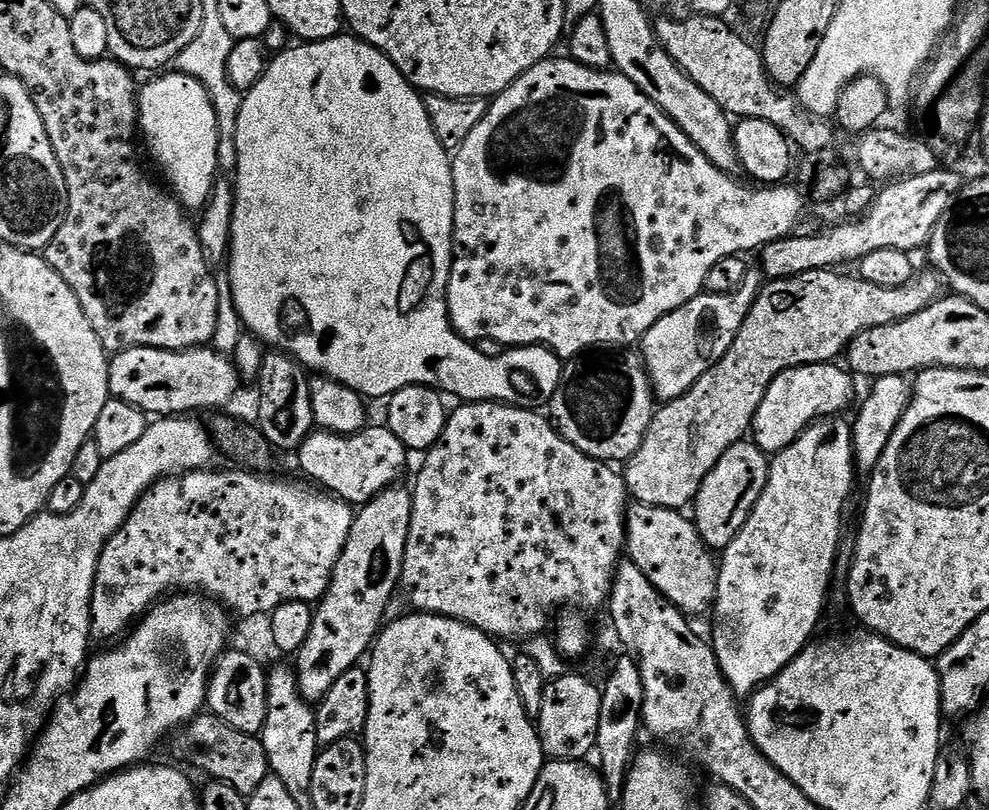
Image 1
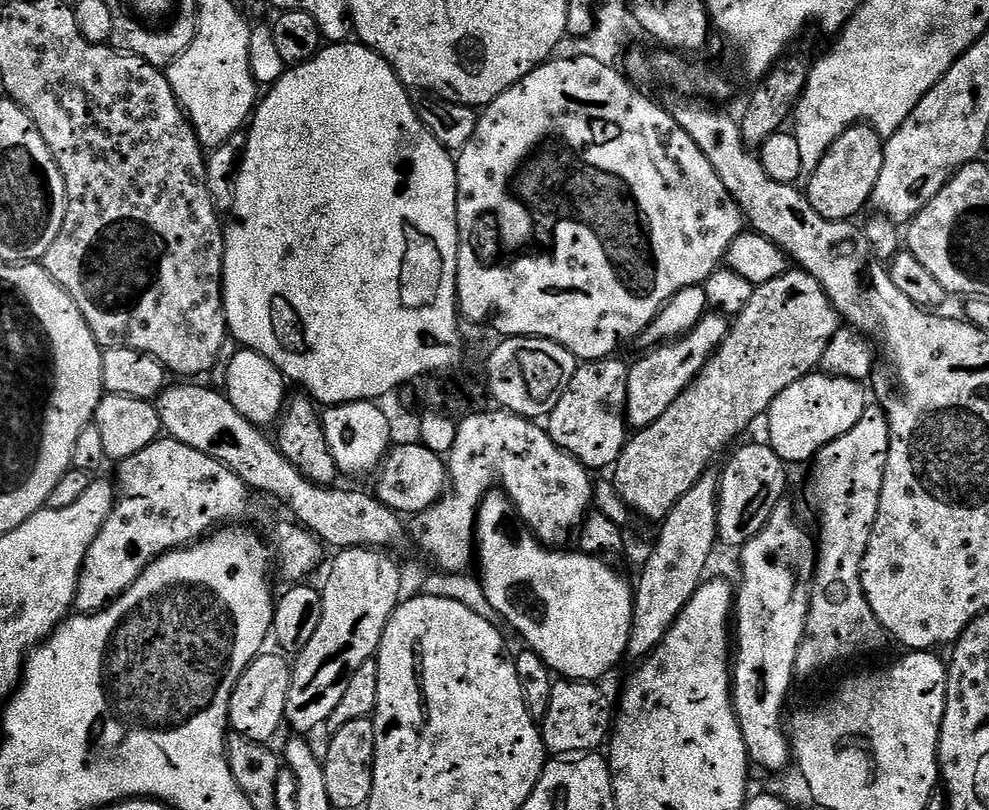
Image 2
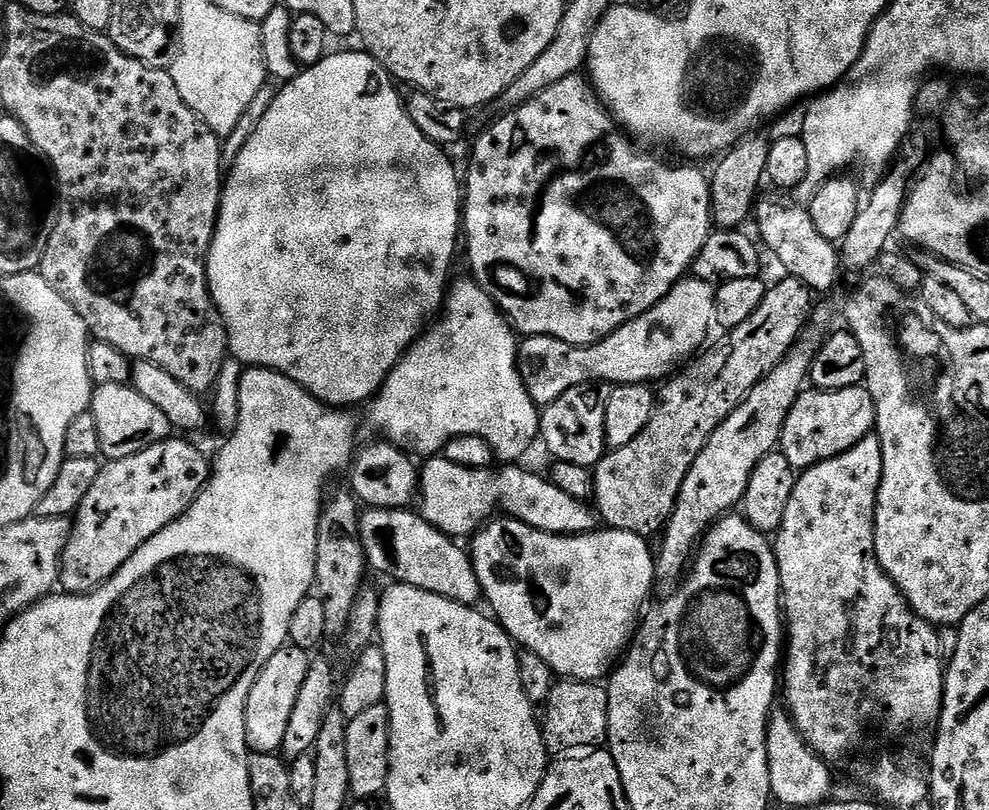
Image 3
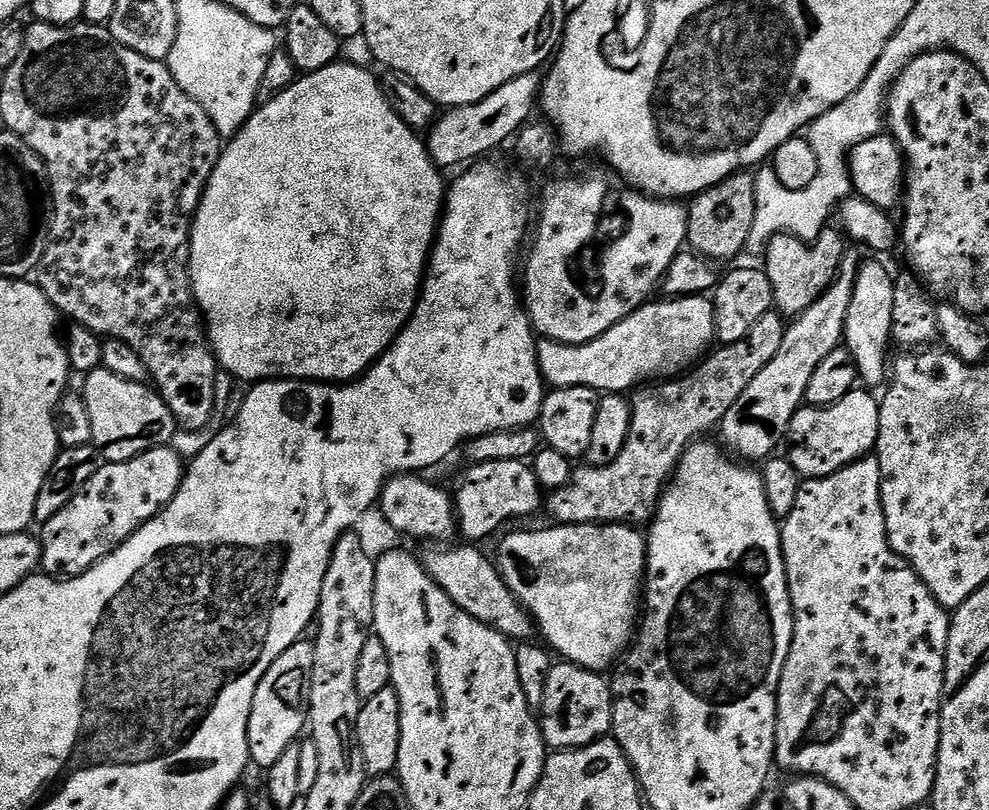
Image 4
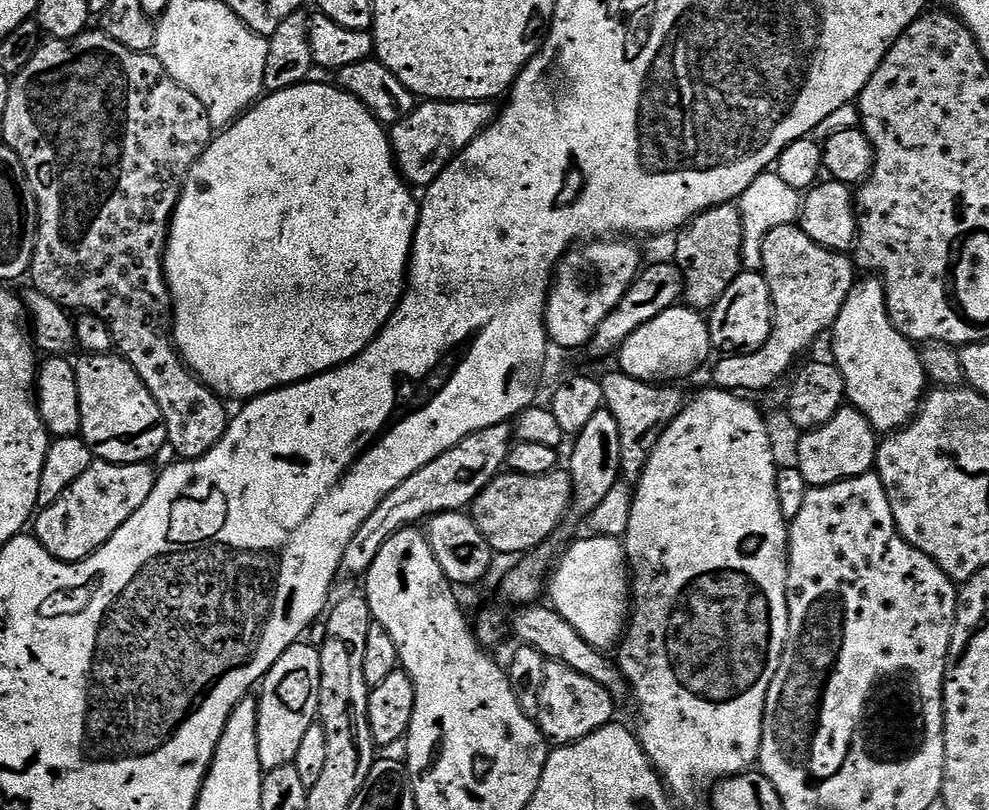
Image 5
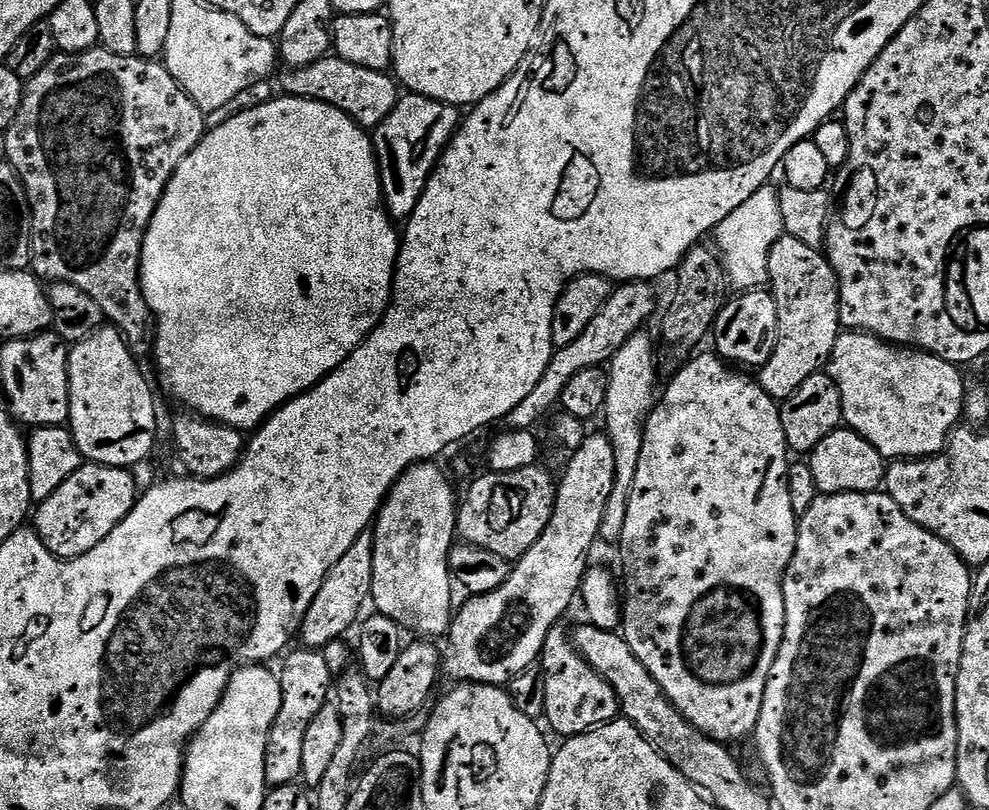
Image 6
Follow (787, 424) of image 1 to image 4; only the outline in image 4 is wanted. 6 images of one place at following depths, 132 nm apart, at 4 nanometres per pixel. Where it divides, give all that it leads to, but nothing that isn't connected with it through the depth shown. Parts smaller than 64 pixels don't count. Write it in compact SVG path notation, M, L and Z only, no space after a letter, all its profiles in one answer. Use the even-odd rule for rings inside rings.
M853 390L825 408L801 406L794 414L786 437L786 455L804 480L821 480L875 449L878 438L880 400L868 392Z

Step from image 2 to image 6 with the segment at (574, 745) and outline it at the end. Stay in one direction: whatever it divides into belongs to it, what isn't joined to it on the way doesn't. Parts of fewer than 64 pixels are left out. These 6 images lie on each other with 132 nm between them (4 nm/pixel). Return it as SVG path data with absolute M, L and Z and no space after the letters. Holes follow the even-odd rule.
M557 626L550 630L550 634L546 634L544 650L538 663L544 671L546 682L546 710L543 719L548 720L547 727L552 727L560 738L580 736L591 728L609 724L621 715L614 686L610 686L610 682L606 682L606 678L602 678L602 674L598 674L598 670L594 670L586 658L582 658L570 639L569 629Z

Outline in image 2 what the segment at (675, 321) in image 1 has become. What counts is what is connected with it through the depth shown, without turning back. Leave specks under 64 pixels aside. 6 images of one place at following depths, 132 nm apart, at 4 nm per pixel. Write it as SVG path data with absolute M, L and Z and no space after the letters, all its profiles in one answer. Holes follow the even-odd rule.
M705 314L680 339L665 343L663 346L653 347L635 365L628 370L628 385L626 386L626 414L629 429L639 430L658 422L670 406L692 384L692 379L706 366L712 353L720 347L728 337L730 327L729 317L719 314Z

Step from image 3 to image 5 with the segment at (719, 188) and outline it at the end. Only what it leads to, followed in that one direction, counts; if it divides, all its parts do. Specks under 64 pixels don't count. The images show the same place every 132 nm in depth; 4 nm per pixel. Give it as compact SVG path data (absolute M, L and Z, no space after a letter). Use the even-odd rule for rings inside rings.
M735 203L707 208L688 221L675 233L674 263L684 275L683 303L701 314L711 313L712 307L726 294L726 286L738 278L744 268L744 223Z

